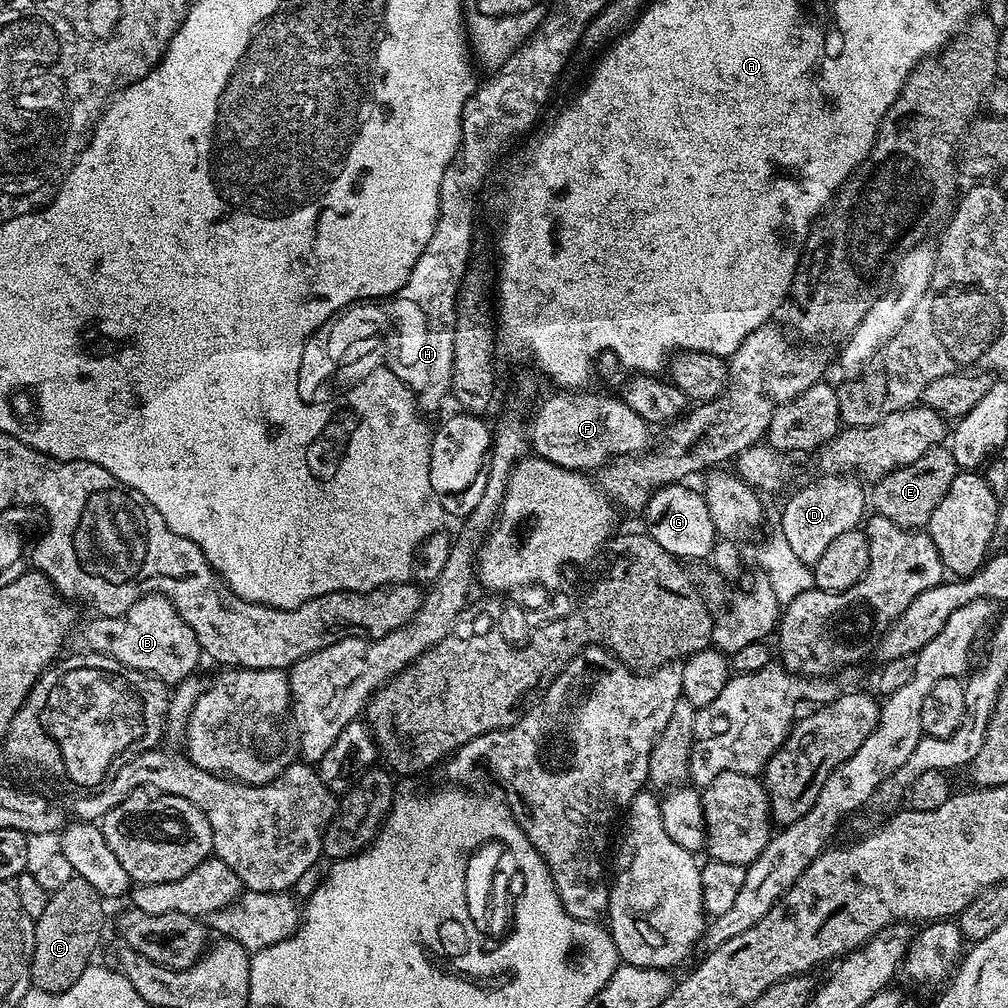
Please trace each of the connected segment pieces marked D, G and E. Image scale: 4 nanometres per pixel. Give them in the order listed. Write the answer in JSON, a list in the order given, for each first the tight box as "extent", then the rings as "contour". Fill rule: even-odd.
[{"extent":[780,473,868,566],"contour":[[[827,473],[794,493],[784,506],[780,529],[802,562],[814,566],[839,534],[855,531],[868,508],[868,494],[857,477]]]},{"extent":[646,482,718,562],"contour":[[[684,482],[667,484],[665,488],[658,488],[652,493],[646,509],[646,532],[654,538],[654,542],[658,542],[658,546],[662,546],[662,550],[672,556],[684,562],[700,562],[713,555],[718,533],[703,495],[688,486]]]},{"extent":[870,446,957,529],"contour":[[[937,446],[926,450],[922,458],[896,468],[875,481],[873,488],[876,489],[871,489],[870,492],[871,507],[875,515],[890,518],[890,522],[898,526],[923,529],[928,523],[930,514],[938,510],[938,502],[946,498],[946,490],[950,490],[950,482],[954,482],[957,471],[956,459],[951,447]]]}]

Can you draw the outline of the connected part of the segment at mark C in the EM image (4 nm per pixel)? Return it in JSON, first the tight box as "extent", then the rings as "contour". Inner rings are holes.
{"extent":[32,875,104,992],"contour":[[[72,875],[61,889],[51,893],[46,910],[35,917],[34,954],[32,955],[32,988],[41,992],[65,992],[93,963],[92,955],[104,932],[104,905],[86,878]]]}

